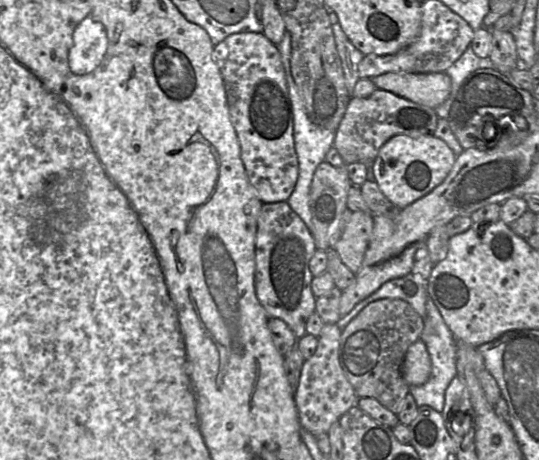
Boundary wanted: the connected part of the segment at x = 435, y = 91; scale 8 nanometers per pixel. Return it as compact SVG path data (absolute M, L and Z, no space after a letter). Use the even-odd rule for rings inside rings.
M389 72L370 80L377 89L389 91L433 109L442 104L451 91L451 79L445 72Z

